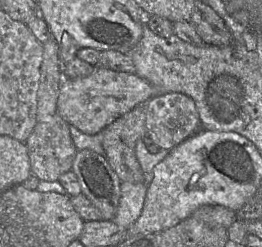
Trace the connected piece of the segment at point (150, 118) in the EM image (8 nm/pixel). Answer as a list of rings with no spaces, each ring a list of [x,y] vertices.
[[[157,94],[144,105],[146,136],[159,149],[172,150],[201,127],[195,104],[185,94]]]

